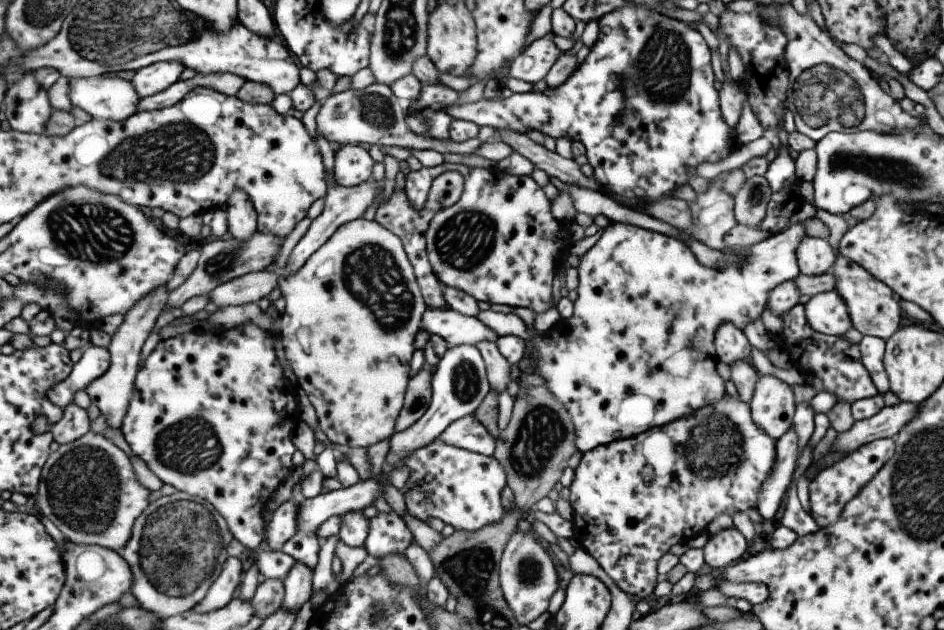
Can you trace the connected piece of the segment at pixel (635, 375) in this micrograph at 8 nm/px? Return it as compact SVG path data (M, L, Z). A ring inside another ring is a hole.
M610 222L610 224L604 228L595 245L588 249L578 260L579 263L576 267L578 272L577 297L576 300L572 302L572 315L568 319L560 319L557 324L551 326L551 328L545 332L535 332L531 336L525 327L525 322L522 322L519 317L511 313L496 313L488 309L486 311L479 311L474 317L478 318L499 337L503 335L515 335L521 338L521 340L524 340L527 356L514 366L515 374L520 374L524 367L529 366L529 364L531 364L531 360L529 359L531 358L531 354L537 353L537 364L534 373L545 381L544 385L547 387L547 390L568 412L574 428L574 445L580 453L584 453L594 449L596 446L606 445L619 439L634 437L635 435L641 434L643 430L657 428L657 426L666 425L674 420L686 418L687 415L691 415L697 409L715 404L719 399L722 399L724 394L724 381L715 371L717 358L715 352L713 352L713 344L711 344L713 332L723 323L731 323L738 329L742 329L756 318L760 318L761 312L763 312L763 309L767 306L768 292L782 282L794 280L799 274L795 249L805 236L803 223L791 223L790 227L766 237L750 247L729 247L736 253L743 253L746 256L746 263L741 267L729 265L726 269L717 270L701 266L687 248L687 245L684 245L677 239L663 236L661 233L651 232L650 230L642 229L635 225Z

